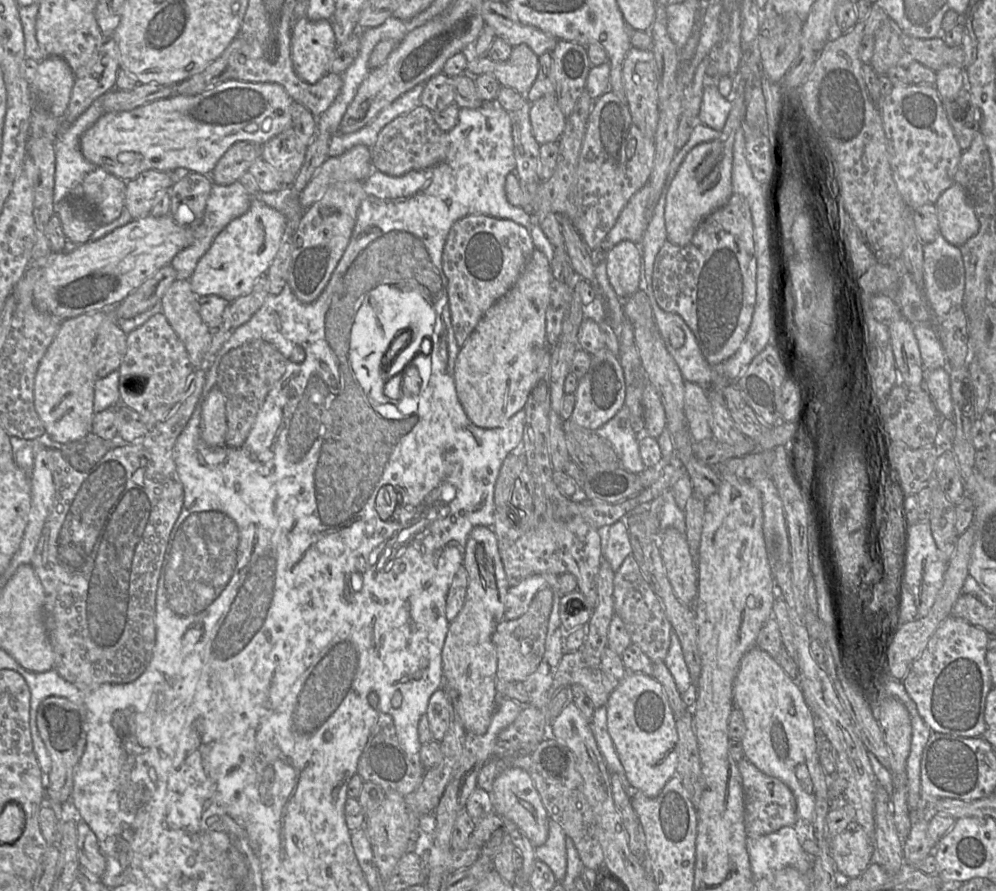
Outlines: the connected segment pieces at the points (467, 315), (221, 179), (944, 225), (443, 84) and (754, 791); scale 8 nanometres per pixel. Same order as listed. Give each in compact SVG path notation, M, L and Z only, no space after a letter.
M468 215L451 227L443 251L456 342L462 347L487 310L515 284L536 246L531 231L509 220Z
M237 142L219 159L209 176L218 185L232 184L239 181L249 167L261 157L261 145L252 142Z
M953 184L934 204L940 235L954 246L960 247L979 230L979 220L964 189Z
M438 74L429 79L420 98L421 105L431 111L441 111L455 103L454 77Z
M745 757L737 766L744 793L744 823L747 837L771 834L786 826L793 827L797 821L797 806L791 789L780 779L761 772Z

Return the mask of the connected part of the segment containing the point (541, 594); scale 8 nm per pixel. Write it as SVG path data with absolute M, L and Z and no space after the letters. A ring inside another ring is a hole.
M545 584L535 594L528 610L521 617L514 620L503 619L496 627L492 641L497 652L497 703L505 697L504 691L507 683L524 682L539 666L545 651L548 626L549 623L552 623L553 611L559 601L559 591L560 588L551 588L550 585ZM552 594L554 595L553 600Z

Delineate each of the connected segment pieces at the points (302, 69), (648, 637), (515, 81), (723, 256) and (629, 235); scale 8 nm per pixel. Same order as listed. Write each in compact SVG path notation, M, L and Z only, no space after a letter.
M306 16L296 20L292 29L291 59L298 77L316 84L328 73L337 46L331 20L312 21Z
M632 555L624 559L614 573L613 598L615 613L623 621L631 642L653 663L663 663L671 643L672 626L665 615L660 599L643 577Z
M525 44L513 47L508 60L496 62L482 56L471 58L468 53L468 63L464 74L477 77L481 74L492 74L501 86L516 90L526 95L539 72L538 56Z
M732 193L728 201L720 208L713 211L697 227L691 241L684 246L678 246L666 241L656 255L652 271L652 289L656 302L660 308L681 316L693 332L700 351L706 361L715 365L730 358L740 347L749 329L756 302L756 270L757 261L754 252L753 222L751 212L745 198L737 193Z
M646 184L629 200L615 225L606 236L609 244L616 245L623 240L639 243L646 229L646 208L651 187Z

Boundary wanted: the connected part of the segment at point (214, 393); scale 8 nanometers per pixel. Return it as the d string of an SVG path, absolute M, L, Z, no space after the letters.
M215 385L207 394L202 405L200 436L207 446L220 448L225 447L226 432L225 398Z

